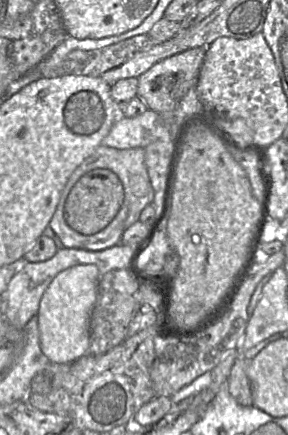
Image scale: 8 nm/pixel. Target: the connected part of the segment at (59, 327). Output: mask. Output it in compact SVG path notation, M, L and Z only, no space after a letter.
M93 264L75 265L61 271L44 292L37 313L40 347L51 363L73 363L87 354L90 318L101 274Z

